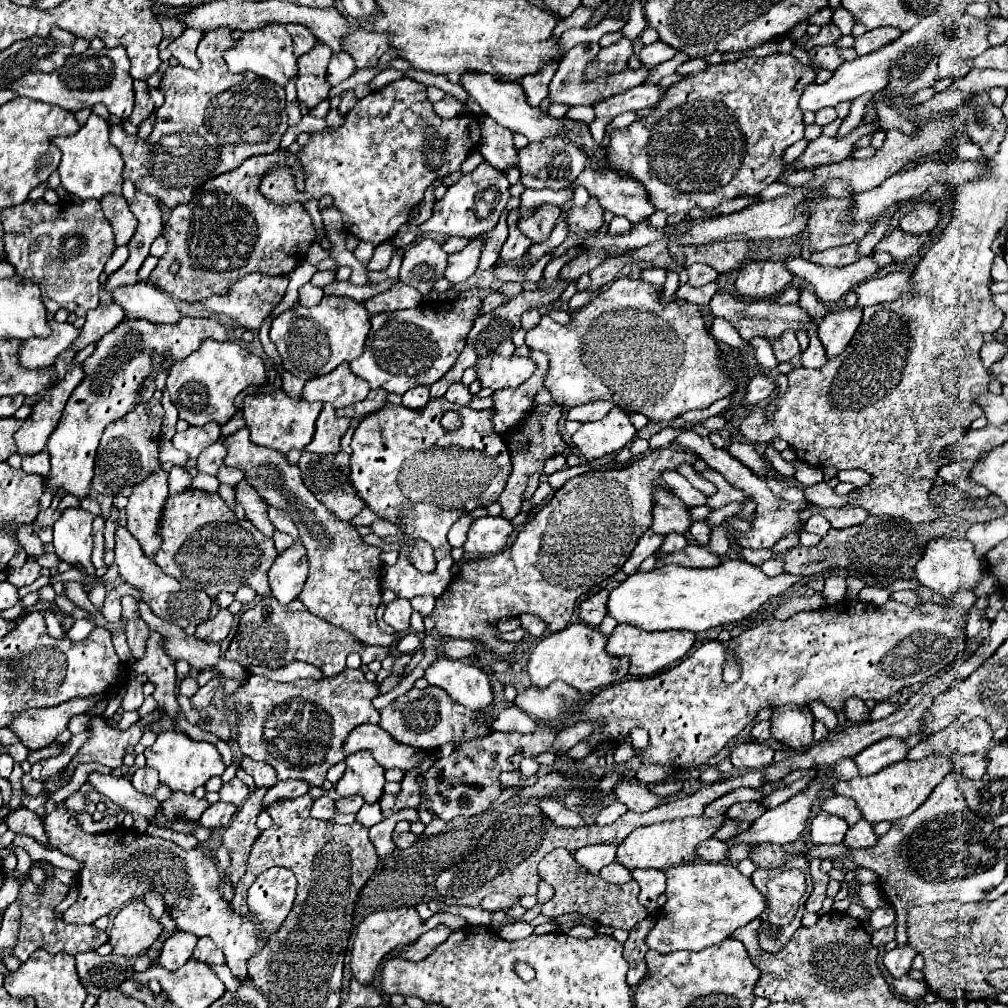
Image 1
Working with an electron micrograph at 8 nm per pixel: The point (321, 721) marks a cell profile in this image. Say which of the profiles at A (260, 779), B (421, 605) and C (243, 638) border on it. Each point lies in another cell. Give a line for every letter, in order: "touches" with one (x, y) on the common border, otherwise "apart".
A: touches (264, 762)
B: apart
C: touches (334, 675)

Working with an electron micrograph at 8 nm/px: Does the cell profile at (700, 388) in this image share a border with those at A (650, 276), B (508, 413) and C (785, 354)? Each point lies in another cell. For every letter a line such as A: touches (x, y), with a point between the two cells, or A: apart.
A: touches (649, 283)
B: touches (547, 365)
C: apart

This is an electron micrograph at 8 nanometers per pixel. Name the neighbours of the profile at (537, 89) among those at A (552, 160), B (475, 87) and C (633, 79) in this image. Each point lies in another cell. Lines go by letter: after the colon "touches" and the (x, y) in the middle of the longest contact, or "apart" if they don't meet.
A: apart
B: touches (525, 96)
C: touches (551, 79)

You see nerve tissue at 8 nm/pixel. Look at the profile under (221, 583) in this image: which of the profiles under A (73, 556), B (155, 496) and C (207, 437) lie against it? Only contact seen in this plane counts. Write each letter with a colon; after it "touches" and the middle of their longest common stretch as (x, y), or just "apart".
A: apart
B: touches (159, 528)
C: apart

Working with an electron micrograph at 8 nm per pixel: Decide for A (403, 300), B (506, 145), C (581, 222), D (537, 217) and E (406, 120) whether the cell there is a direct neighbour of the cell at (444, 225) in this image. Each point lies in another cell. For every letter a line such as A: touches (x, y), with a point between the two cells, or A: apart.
A: apart
B: touches (492, 165)
C: apart
D: apart
E: touches (398, 229)

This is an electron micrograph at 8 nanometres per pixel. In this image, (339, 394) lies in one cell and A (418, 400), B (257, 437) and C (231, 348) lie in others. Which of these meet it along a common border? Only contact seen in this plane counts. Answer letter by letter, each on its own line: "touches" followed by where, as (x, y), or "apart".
A: apart
B: touches (311, 401)
C: apart

